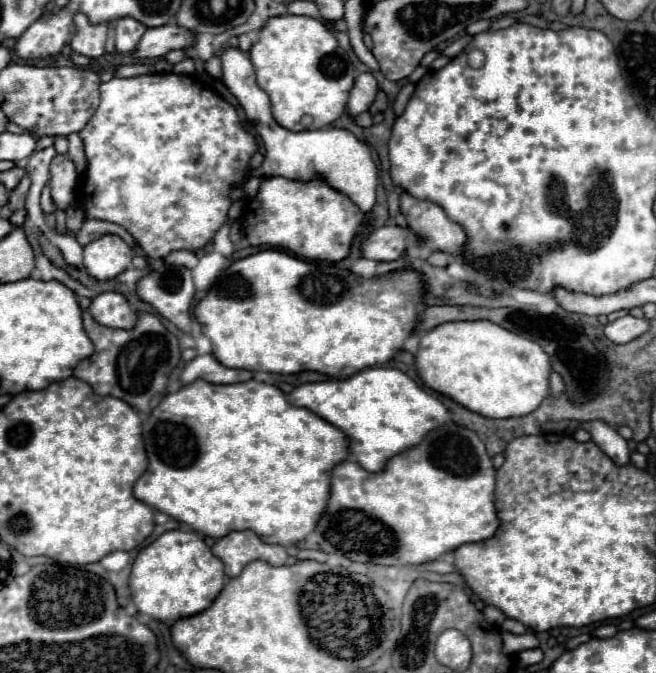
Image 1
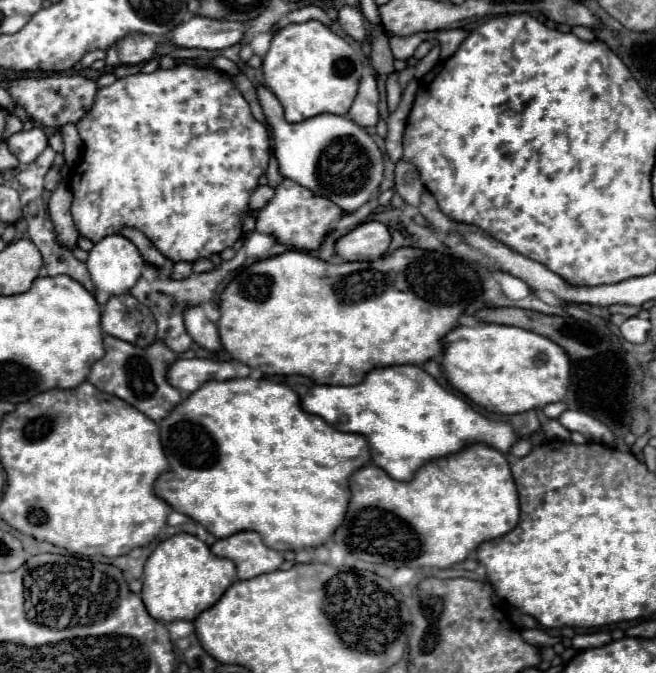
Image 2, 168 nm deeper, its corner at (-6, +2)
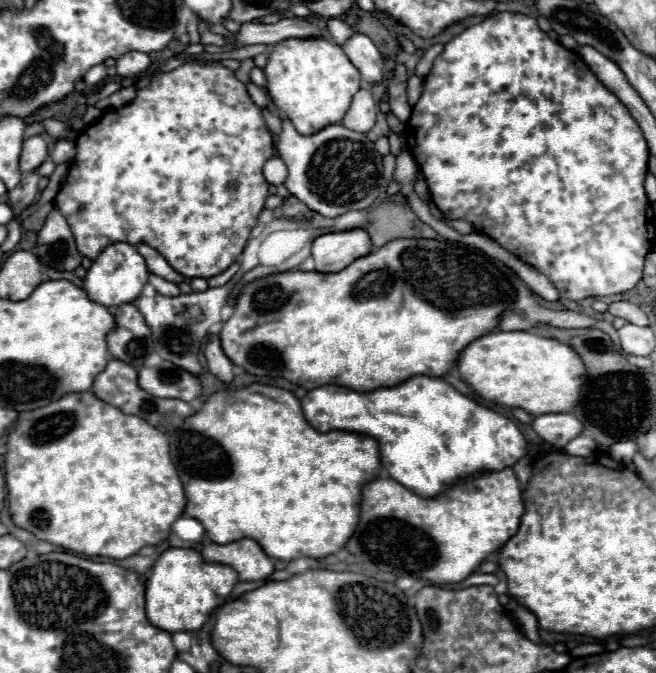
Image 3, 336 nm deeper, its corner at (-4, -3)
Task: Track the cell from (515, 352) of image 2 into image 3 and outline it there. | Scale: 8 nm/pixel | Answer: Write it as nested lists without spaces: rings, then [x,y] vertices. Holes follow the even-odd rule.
[[[489,332],[463,348],[455,368],[461,378],[487,402],[523,408],[533,416],[569,412],[579,400],[585,366],[577,352],[559,340],[533,332]]]

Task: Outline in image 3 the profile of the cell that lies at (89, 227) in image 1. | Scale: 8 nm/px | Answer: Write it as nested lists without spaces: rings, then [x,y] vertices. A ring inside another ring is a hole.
[[[137,244],[135,248],[137,248],[137,252],[145,258],[149,272],[153,272],[153,274],[157,274],[157,276],[161,276],[161,278],[165,278],[165,280],[169,280],[169,282],[175,282],[175,284],[179,284],[179,282],[185,280],[185,276],[181,276],[179,272],[175,272],[175,270],[167,264],[167,260],[165,260],[157,250],[153,250],[151,246],[147,246],[147,244]]]

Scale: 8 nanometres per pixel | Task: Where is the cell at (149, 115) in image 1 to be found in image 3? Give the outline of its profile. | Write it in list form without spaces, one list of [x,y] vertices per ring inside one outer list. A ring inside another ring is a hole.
[[[187,62],[175,70],[157,74],[149,82],[149,86],[137,90],[135,98],[129,104],[125,104],[119,110],[107,110],[97,122],[93,122],[89,128],[85,128],[79,134],[77,154],[75,154],[75,160],[69,168],[67,178],[65,178],[65,186],[63,186],[63,190],[59,190],[59,194],[55,198],[55,206],[61,210],[67,224],[71,226],[71,232],[77,240],[79,252],[91,260],[95,260],[97,254],[113,242],[127,242],[133,246],[145,242],[151,248],[155,248],[181,276],[185,276],[185,278],[211,278],[211,276],[225,272],[237,260],[237,256],[243,252],[243,248],[247,244],[251,228],[257,224],[259,212],[263,210],[265,198],[269,196],[269,184],[263,176],[263,164],[271,156],[273,156],[273,136],[263,122],[261,110],[251,102],[251,98],[245,90],[245,84],[239,82],[231,70],[227,70],[219,64],[203,66],[203,64]]]

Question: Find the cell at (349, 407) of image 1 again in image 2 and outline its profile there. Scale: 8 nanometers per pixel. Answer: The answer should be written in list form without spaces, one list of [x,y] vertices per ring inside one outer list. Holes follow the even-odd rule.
[[[395,365],[373,369],[365,375],[359,385],[313,385],[309,393],[301,401],[303,409],[311,415],[325,419],[337,431],[361,433],[367,437],[371,447],[371,459],[377,467],[385,469],[397,481],[411,481],[415,471],[429,463],[431,459],[443,459],[447,455],[455,455],[463,451],[467,445],[485,443],[501,453],[509,453],[509,449],[519,441],[513,427],[507,421],[493,421],[477,413],[463,397],[441,387],[423,367],[419,365]]]

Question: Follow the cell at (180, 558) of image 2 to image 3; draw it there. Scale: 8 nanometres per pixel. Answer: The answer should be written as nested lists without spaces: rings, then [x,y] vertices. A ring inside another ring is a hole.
[[[167,548],[153,564],[145,582],[147,618],[153,626],[165,632],[195,632],[211,616],[211,612],[223,604],[233,586],[237,584],[237,572],[225,564],[209,564],[193,548]]]

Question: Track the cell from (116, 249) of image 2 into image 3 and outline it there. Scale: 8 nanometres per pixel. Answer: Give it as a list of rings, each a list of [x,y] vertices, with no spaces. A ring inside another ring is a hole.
[[[113,242],[89,266],[85,276],[85,290],[93,302],[111,308],[111,306],[133,302],[141,294],[147,282],[147,276],[149,276],[149,270],[145,266],[143,256],[137,252],[137,248],[127,242]]]

